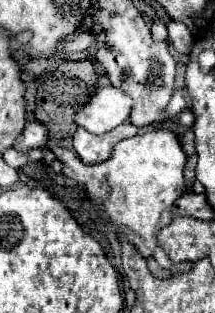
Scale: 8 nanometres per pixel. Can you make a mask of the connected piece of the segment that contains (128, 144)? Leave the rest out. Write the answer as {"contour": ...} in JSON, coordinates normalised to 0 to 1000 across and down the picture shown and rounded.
{"contour":[[[693,412],[665,431],[628,431],[609,444],[572,444],[535,463],[526,495],[442,527],[386,527],[377,508],[256,463],[237,470],[256,502],[293,514],[293,546],[312,565],[395,591],[405,636],[442,649],[479,693],[498,693],[526,719],[581,732],[563,738],[572,770],[628,783],[628,796],[684,827],[730,789],[730,744],[805,700],[805,649],[860,610],[851,534],[860,489],[833,463],[833,444],[795,419]]]}

